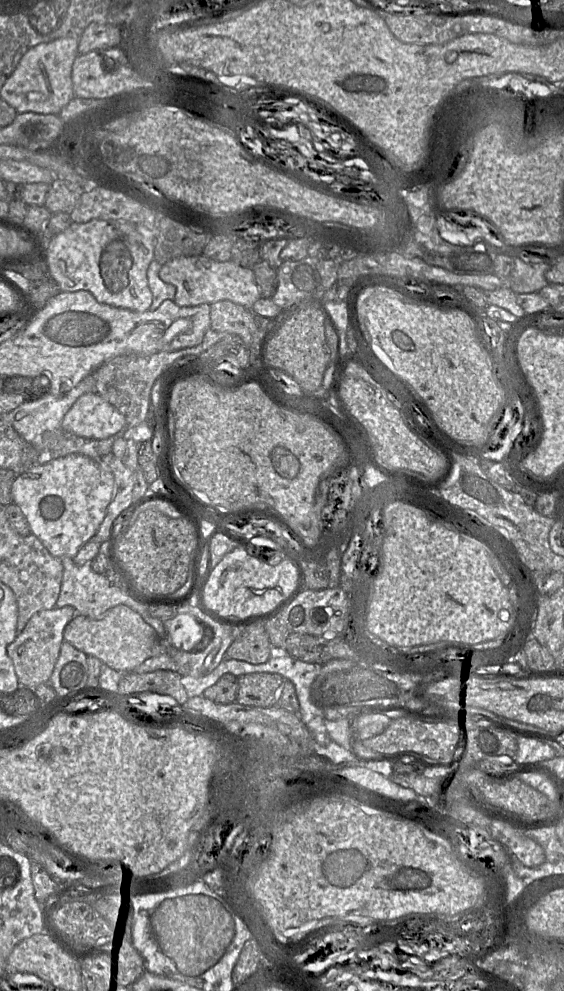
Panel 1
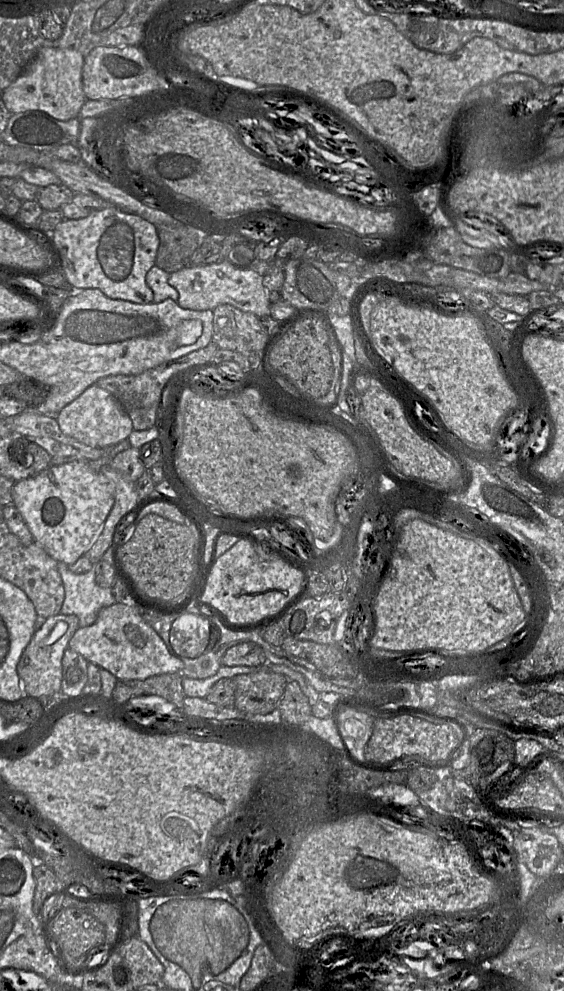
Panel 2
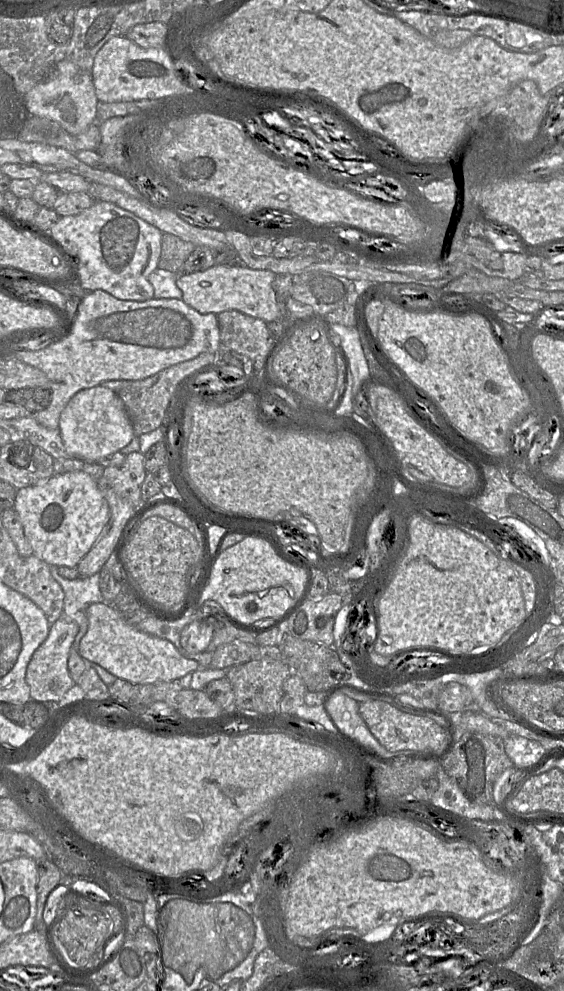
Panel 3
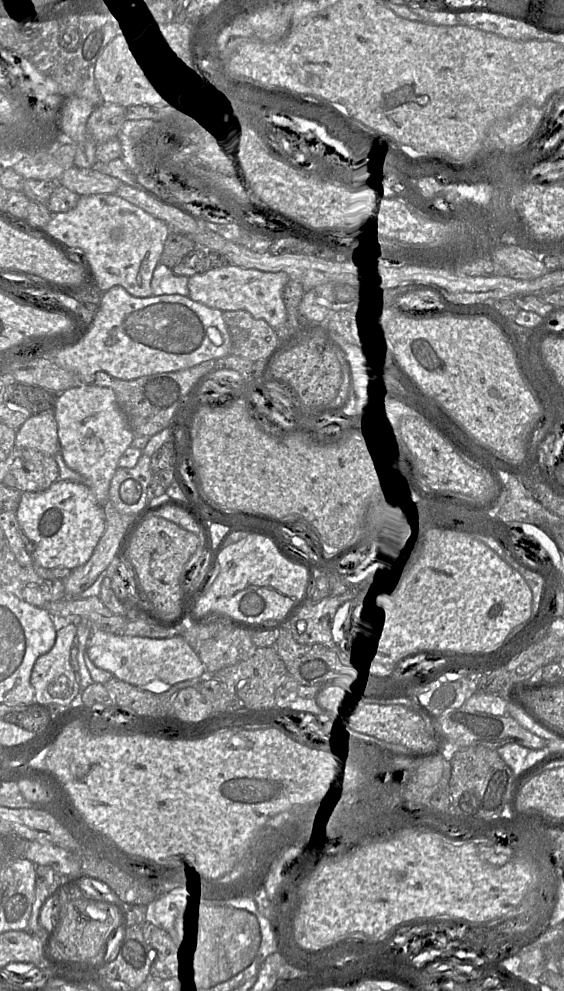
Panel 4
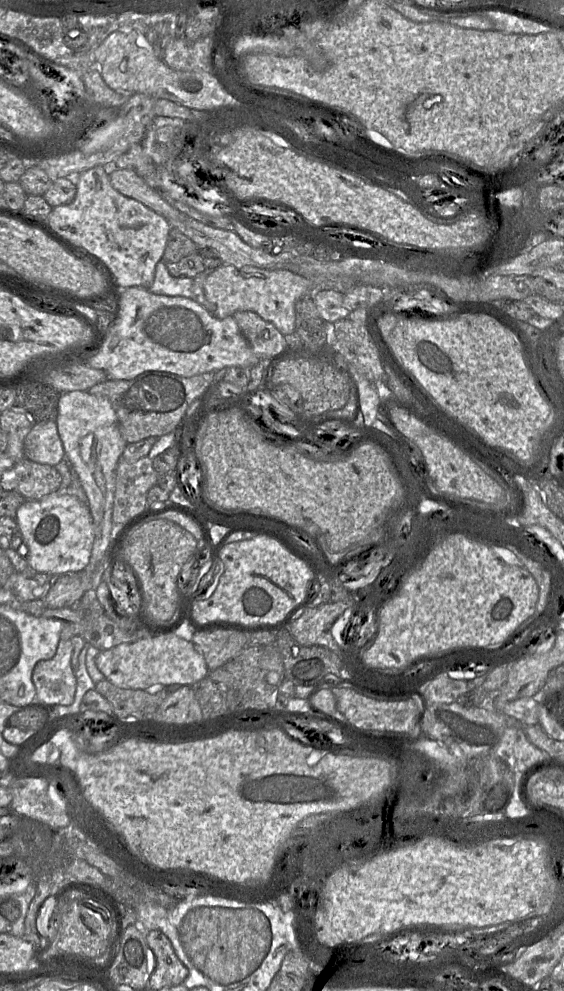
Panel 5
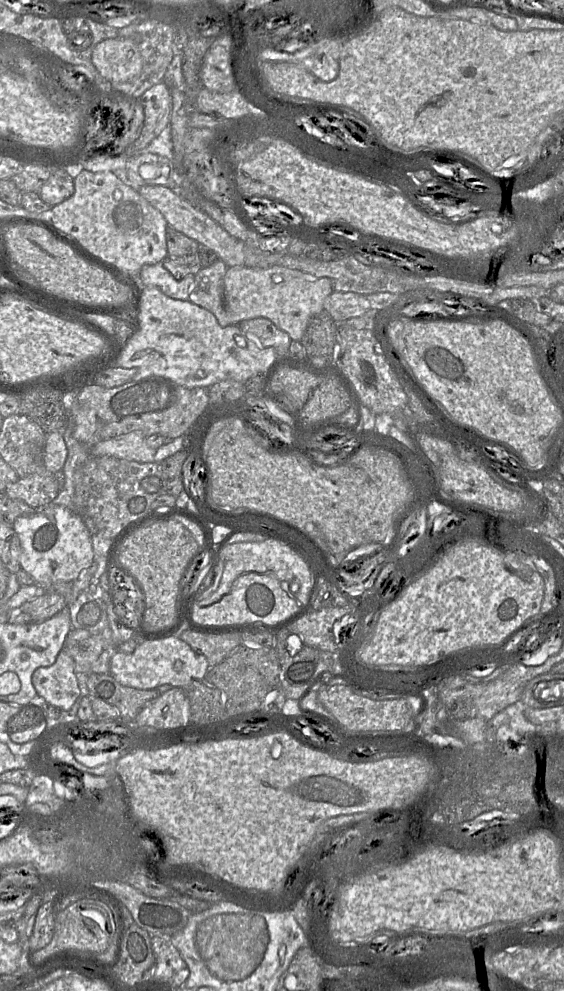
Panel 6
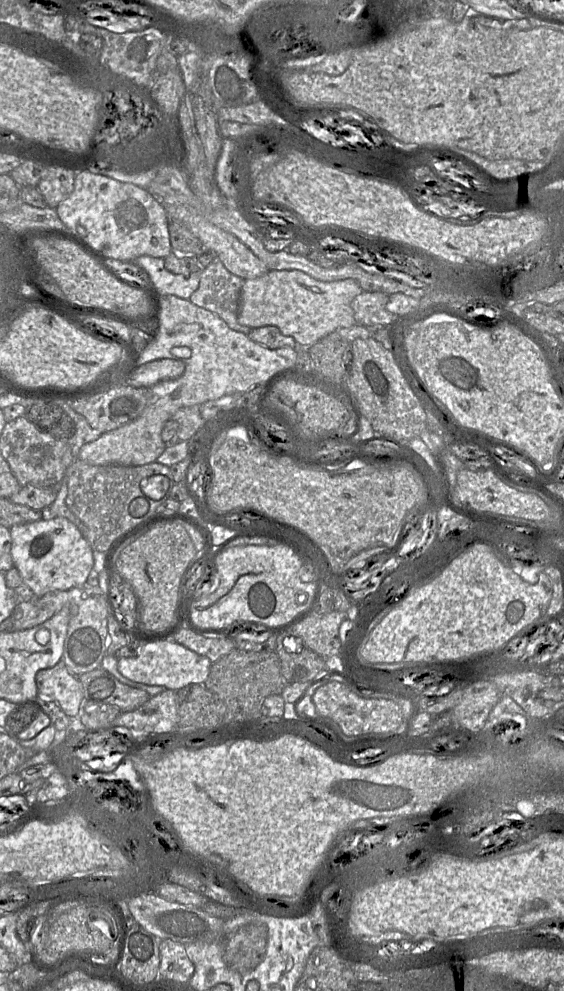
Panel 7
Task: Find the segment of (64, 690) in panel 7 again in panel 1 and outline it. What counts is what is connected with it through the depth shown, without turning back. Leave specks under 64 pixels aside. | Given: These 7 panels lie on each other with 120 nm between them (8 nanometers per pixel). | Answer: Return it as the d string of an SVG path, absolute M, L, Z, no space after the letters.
M72 606L42 610L32 616L24 630L8 645L7 654L22 687L34 692L38 685L49 682L64 641L64 630L79 615L81 614Z

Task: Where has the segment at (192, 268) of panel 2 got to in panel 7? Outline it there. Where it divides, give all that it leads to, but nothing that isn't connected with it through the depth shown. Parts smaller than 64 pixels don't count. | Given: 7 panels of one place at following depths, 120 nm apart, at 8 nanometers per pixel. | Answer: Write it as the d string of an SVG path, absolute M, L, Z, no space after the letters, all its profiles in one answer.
M299 270L268 271L266 274L244 280L238 309L238 322L251 329L263 326L275 326L285 336L292 337L300 348L309 348L340 328L356 324L352 301L363 291L353 279L338 281L319 281Z

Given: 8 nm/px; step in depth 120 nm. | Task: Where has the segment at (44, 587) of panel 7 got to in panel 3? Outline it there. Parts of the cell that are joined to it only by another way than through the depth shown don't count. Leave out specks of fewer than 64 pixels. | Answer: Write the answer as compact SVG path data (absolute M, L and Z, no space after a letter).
M71 471L53 475L42 483L19 489L13 508L23 525L24 534L29 541L33 554L50 566L76 567L91 550L110 519L110 509L97 479L82 471Z

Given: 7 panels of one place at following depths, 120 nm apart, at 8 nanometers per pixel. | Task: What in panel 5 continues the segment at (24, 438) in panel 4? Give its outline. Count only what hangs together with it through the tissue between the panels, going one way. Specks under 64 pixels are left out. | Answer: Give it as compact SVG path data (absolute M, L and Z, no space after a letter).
M56 421L34 424L24 441L24 456L31 461L51 466L65 458Z

